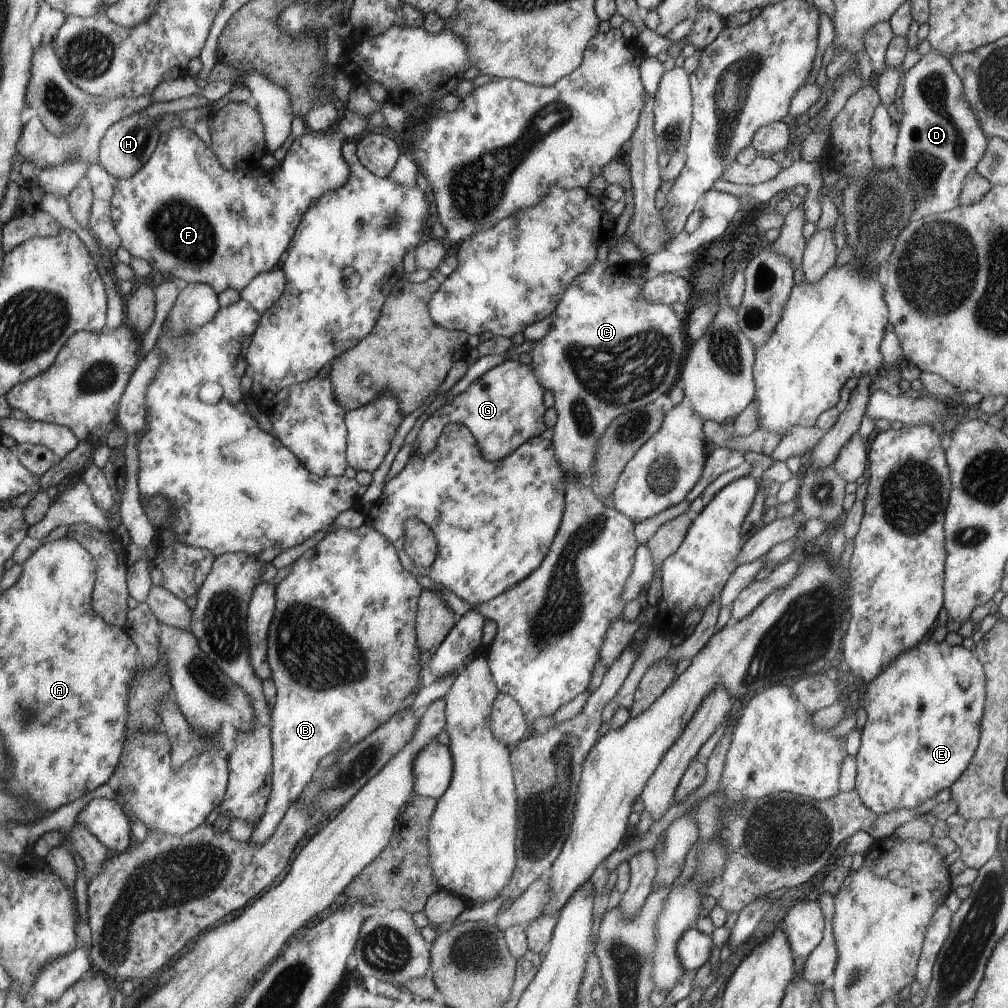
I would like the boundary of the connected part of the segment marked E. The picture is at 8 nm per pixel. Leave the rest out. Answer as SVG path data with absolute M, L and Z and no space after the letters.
M930 640L920 641L916 646L901 652L895 659L890 661L882 672L878 673L868 684L864 694L864 710L867 720L861 730L861 745L856 753L857 777L855 791L860 795L862 802L875 813L886 814L900 809L916 809L920 804L935 797L942 789L951 788L958 777L968 768L972 762L974 753L979 745L981 735L981 720L986 706L985 672L974 650L968 650L962 645L950 646L946 641L936 642Z

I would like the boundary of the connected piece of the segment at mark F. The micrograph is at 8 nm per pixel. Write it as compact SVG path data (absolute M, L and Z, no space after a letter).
M343 105L343 110L345 113L341 118L341 122L335 124L329 131L317 133L306 130L303 135L297 136L290 148L288 148L285 159L281 162L280 171L276 173L273 171L261 171L259 168L252 168L250 170L225 169L216 154L212 152L212 149L206 146L194 131L184 126L160 134L160 142L153 155L146 161L145 166L136 172L134 176L127 179L118 179L118 182L115 183L115 189L111 198L111 217L116 232L120 235L121 245L133 257L144 258L144 260L150 262L152 268L156 268L156 270L160 270L164 274L170 274L174 278L182 278L182 280L186 280L188 283L210 285L218 294L224 292L227 288L235 288L241 291L243 288L248 287L256 276L270 272L274 269L274 266L278 266L280 256L288 250L288 246L292 246L292 240L296 235L297 228L301 224L300 220L303 219L302 216L305 216L309 208L328 191L334 191L347 183L350 176L350 168L344 159L344 144L346 140L354 141L370 131L370 126L368 126L370 116L354 113L345 105Z

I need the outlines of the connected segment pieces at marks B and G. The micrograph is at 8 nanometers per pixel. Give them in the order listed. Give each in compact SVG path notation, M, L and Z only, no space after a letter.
M369 522L364 523L355 529L339 528L326 532L323 539L314 547L302 553L292 564L289 576L280 581L275 588L275 613L269 626L267 640L267 662L270 665L272 675L277 688L276 703L271 718L272 741L273 741L273 784L272 794L269 796L265 814L257 822L251 843L262 844L273 832L277 830L285 812L289 807L299 800L302 791L309 782L316 776L318 762L330 754L330 752L348 750L352 745L360 743L373 730L404 708L402 700L416 688L418 684L418 672L420 672L420 645L417 643L417 608L420 605L420 596L424 590L416 581L416 577L402 564L400 553L394 548L389 537L385 537L378 529L375 529Z
M504 361L478 377L459 396L438 407L422 424L410 454L412 457L430 454L437 447L437 440L444 428L450 423L458 423L471 430L487 461L498 462L527 440L540 437L547 429L542 394L544 387L536 378L530 363Z

